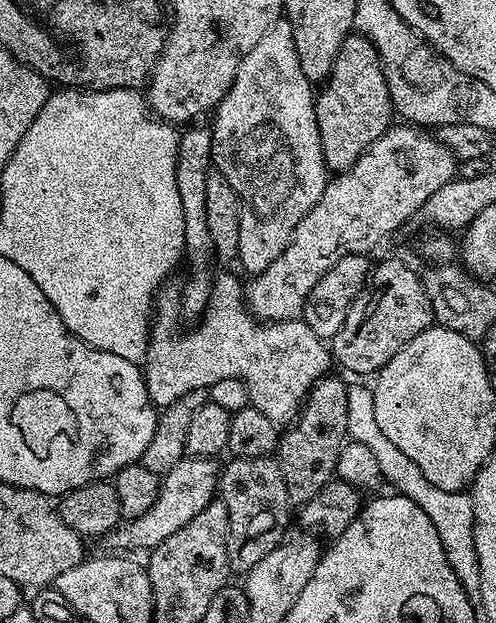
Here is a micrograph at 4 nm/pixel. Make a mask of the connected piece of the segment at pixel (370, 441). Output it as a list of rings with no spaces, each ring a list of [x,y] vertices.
[[[352,384],[347,387],[347,430],[348,439],[362,443],[371,450],[376,465],[381,471],[381,479],[385,484],[393,484],[392,491],[398,496],[411,498],[427,518],[431,518],[431,526],[439,533],[439,542],[443,542],[443,554],[447,554],[447,562],[455,570],[455,574],[465,585],[465,592],[471,598],[477,596],[479,590],[479,554],[475,554],[475,534],[473,533],[473,497],[468,491],[452,492],[440,489],[434,483],[423,478],[423,470],[407,458],[379,430],[379,422],[375,422],[375,398],[372,387],[365,384]]]

